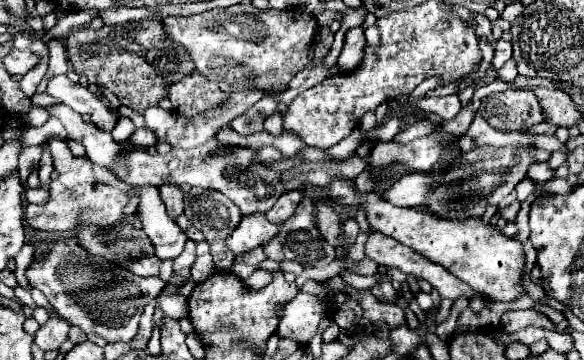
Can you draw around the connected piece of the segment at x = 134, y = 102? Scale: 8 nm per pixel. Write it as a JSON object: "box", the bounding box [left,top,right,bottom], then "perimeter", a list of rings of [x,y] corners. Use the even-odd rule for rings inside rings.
{"box":[66,18,196,112],"perimeter":[[[154,18],[102,26],[100,30],[90,26],[78,28],[66,38],[66,48],[68,58],[80,76],[84,76],[90,84],[108,88],[118,96],[120,104],[136,112],[144,112],[148,106],[158,106],[160,100],[168,98],[166,88],[172,82],[196,70],[184,46],[172,46],[172,42],[164,38],[162,22]]]}

